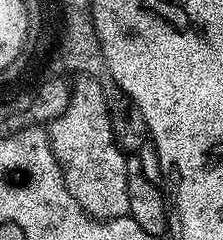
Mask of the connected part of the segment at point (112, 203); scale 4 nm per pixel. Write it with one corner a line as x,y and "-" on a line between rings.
80,76
75,80
72,88
70,86
68,106
47,127
48,147
60,166
64,186
83,213
97,220
125,217
130,193
125,151
112,137
112,118
104,103
104,94
95,82
97,79

